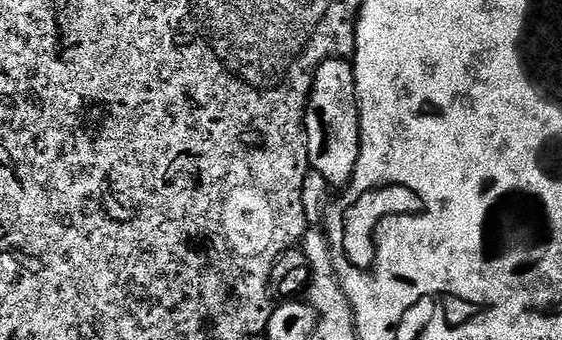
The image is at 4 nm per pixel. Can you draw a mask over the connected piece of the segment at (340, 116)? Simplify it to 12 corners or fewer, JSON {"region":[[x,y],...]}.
{"region":[[352,61],[317,69],[303,129],[312,173],[348,186],[361,147]]}

